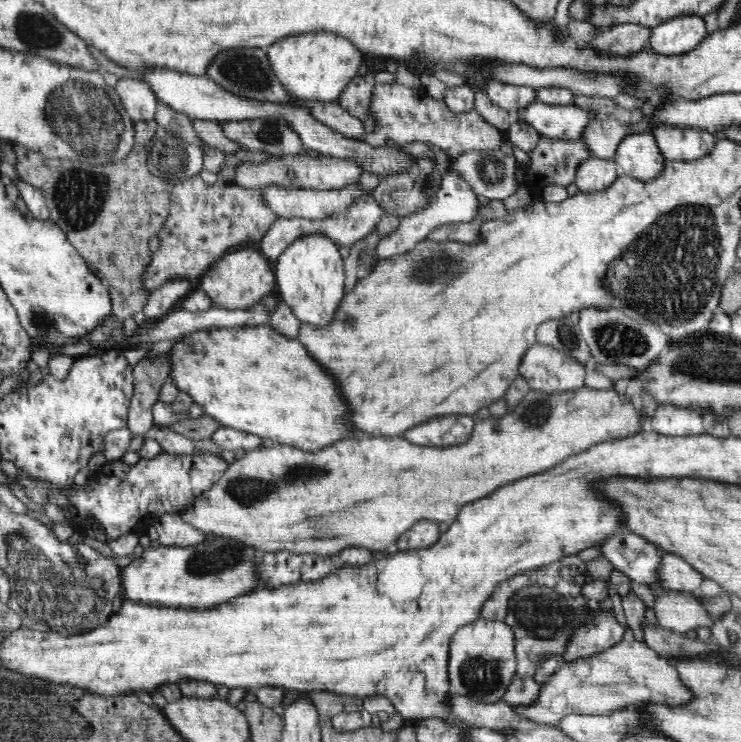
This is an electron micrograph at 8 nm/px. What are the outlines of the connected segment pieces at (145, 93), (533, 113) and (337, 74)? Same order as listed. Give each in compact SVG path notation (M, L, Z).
M118 79L116 93L133 122L155 119L157 99L147 83L140 79Z
M538 101L518 110L516 115L545 138L573 143L580 142L594 118L576 105L548 105Z
M320 31L292 35L266 48L275 78L295 98L304 101L337 102L340 95L359 75L363 52L343 36Z

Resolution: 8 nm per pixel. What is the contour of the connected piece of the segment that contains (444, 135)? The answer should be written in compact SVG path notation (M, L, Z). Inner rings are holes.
M396 82L395 84L376 83L370 108L377 126L372 133L361 138L361 141L372 146L383 146L386 140L392 140L398 144L418 141L435 144L438 148L442 148L452 160L458 158L462 152L494 150L502 146L501 131L486 122L478 111L455 114L446 107L443 101L430 99L422 88L413 90Z

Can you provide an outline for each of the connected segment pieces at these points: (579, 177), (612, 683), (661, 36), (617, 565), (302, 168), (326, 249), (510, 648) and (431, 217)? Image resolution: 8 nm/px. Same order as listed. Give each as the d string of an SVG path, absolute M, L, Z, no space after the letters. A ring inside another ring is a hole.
M586 158L576 168L575 184L582 193L606 191L620 175L615 159Z
M626 628L623 639L613 647L591 656L565 662L550 680L539 687L538 698L529 705L512 706L516 714L540 726L556 726L568 714L609 715L626 708L640 708L646 703L678 706L689 703L693 692L680 681L678 671L669 661L638 641Z
M677 16L651 30L647 46L664 56L681 56L694 50L707 36L702 16Z
M622 527L614 536L608 536L600 544L600 551L616 571L623 572L632 582L652 588L660 584L661 551L652 542L628 530Z
M308 154L294 156L284 156L270 158L268 161L260 164L243 161L234 168L234 179L232 184L245 189L259 188L260 186L270 186L275 184L287 189L308 189L308 190L340 190L348 183L358 181L360 189L367 193L374 190L381 181L380 175L368 173L358 165L354 159L339 159L320 154L316 158Z
M312 233L292 241L284 252L273 262L276 277L276 293L292 309L296 318L302 323L316 327L325 327L336 314L337 308L344 298L344 259L338 251L339 245L328 236Z
M480 617L458 628L449 646L448 677L449 692L486 704L503 700L505 690L516 676L516 653L514 631L502 620Z
M452 169L443 174L440 190L429 200L430 203L427 208L404 216L400 220L398 228L392 234L379 240L373 249L375 250L373 252L375 258L378 258L378 260L386 259L409 251L415 247L417 242L426 239L429 232L437 226L446 223L470 222L470 220L475 218L478 207L480 207L477 195L473 192L472 187L470 187L470 183L460 173L456 174L456 172L452 172Z

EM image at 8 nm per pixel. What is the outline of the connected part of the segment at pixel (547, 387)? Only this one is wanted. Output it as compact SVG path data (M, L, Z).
M542 343L526 351L518 370L531 389L544 393L582 388L586 380L586 367L578 358Z

